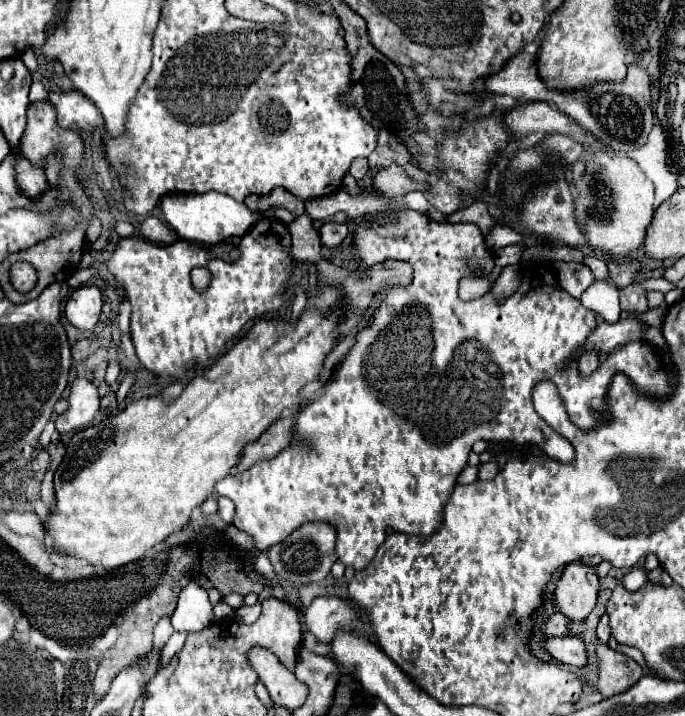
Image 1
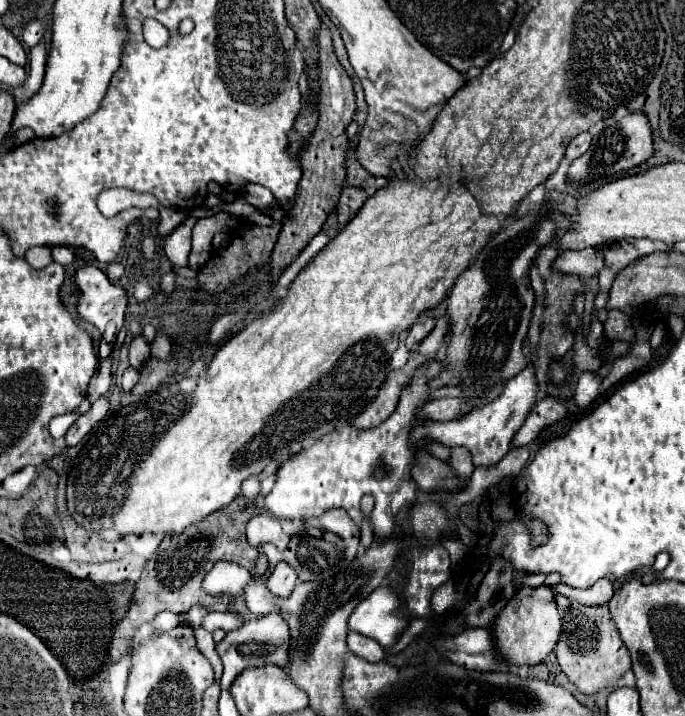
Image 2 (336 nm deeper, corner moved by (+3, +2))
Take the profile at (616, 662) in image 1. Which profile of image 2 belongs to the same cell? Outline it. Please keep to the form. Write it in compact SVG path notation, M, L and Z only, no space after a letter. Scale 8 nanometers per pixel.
M572 604L570 612L574 612L572 620L570 620L570 614L566 614L564 632L554 652L560 668L570 678L570 682L576 684L576 688L582 694L596 694L602 688L616 684L618 678L630 670L630 652L620 640L608 616L608 604L604 606Z

